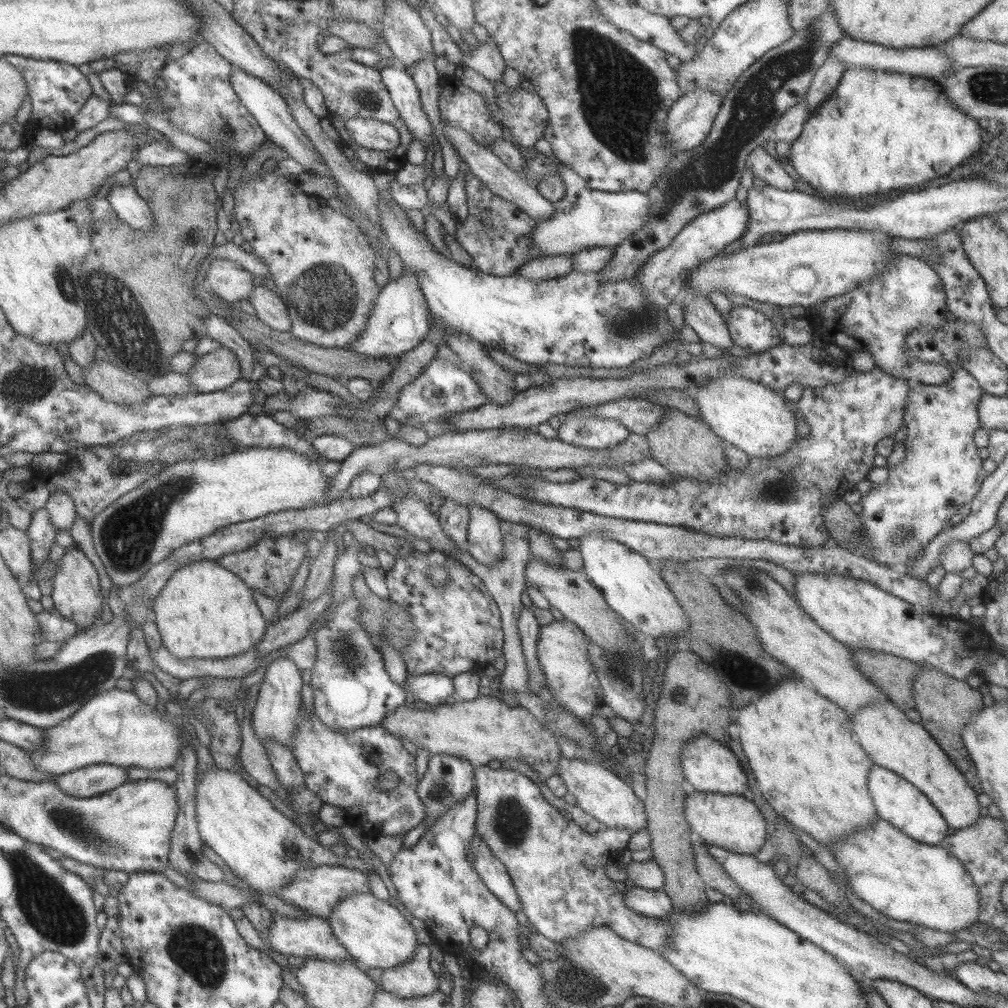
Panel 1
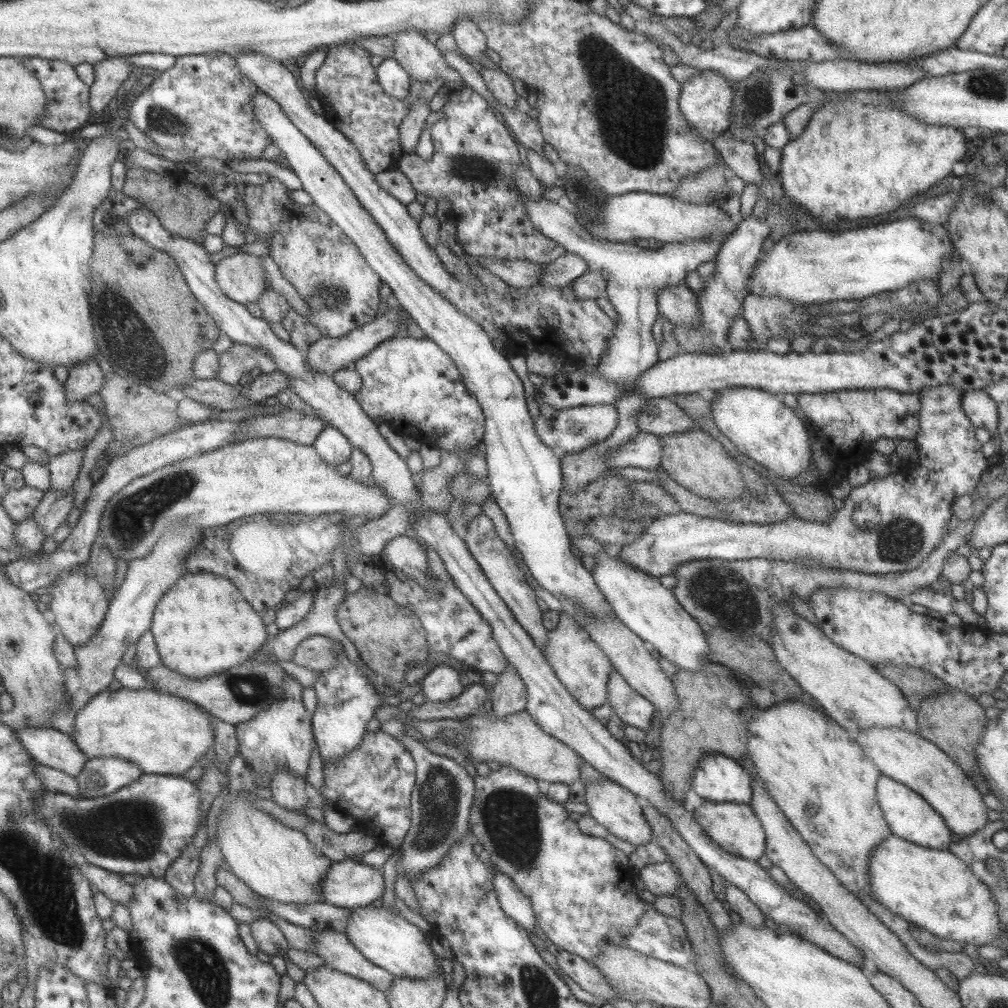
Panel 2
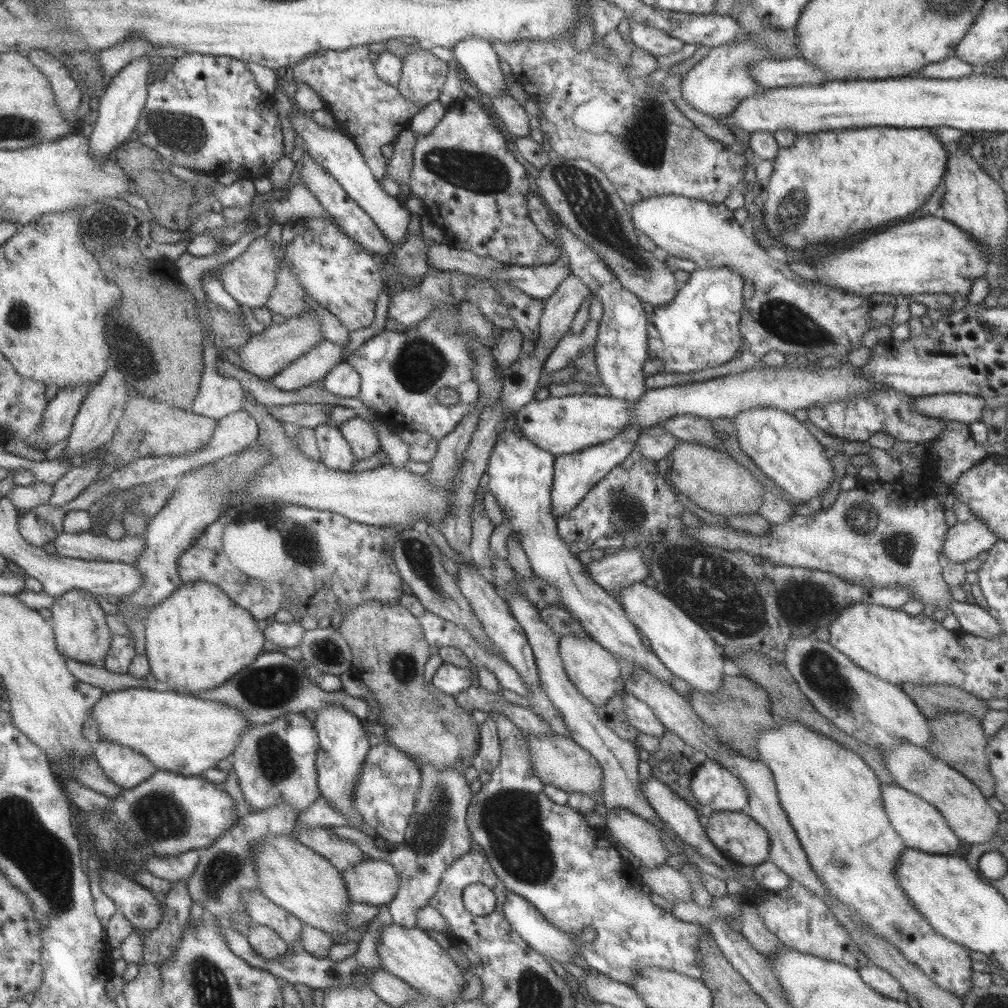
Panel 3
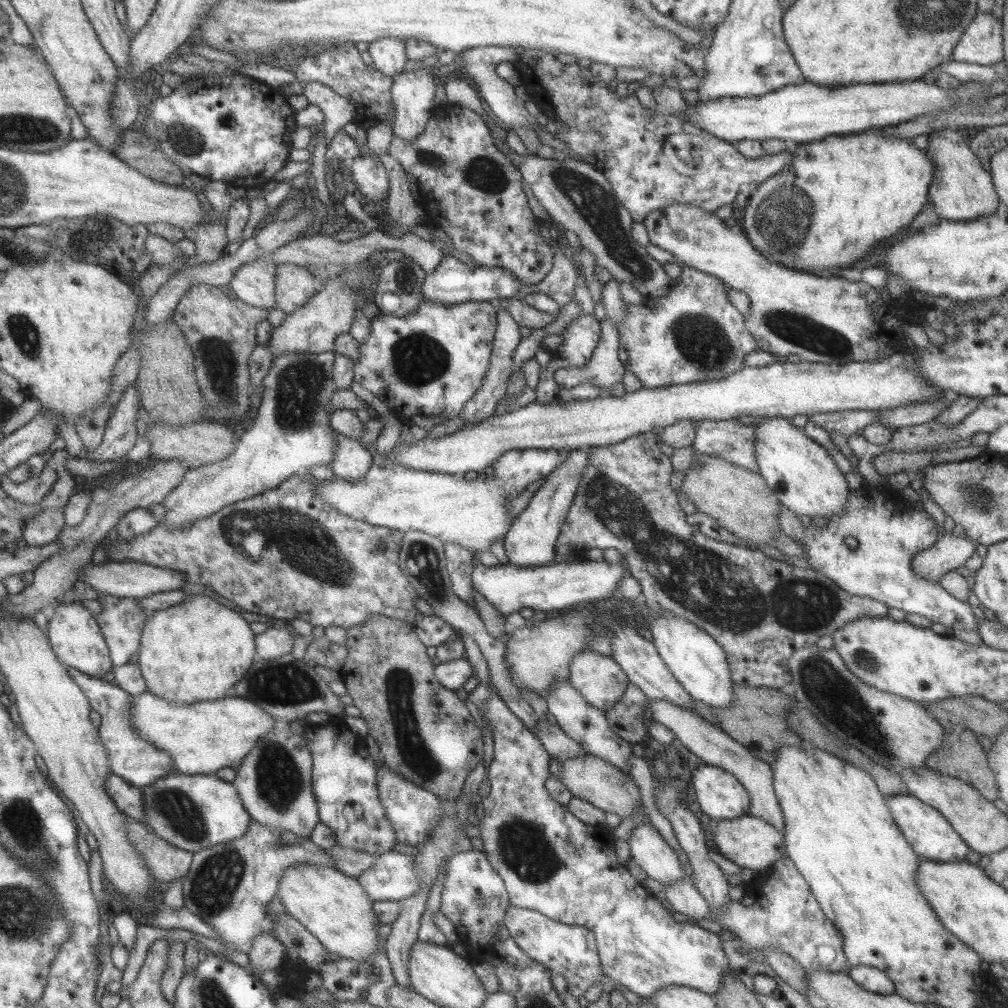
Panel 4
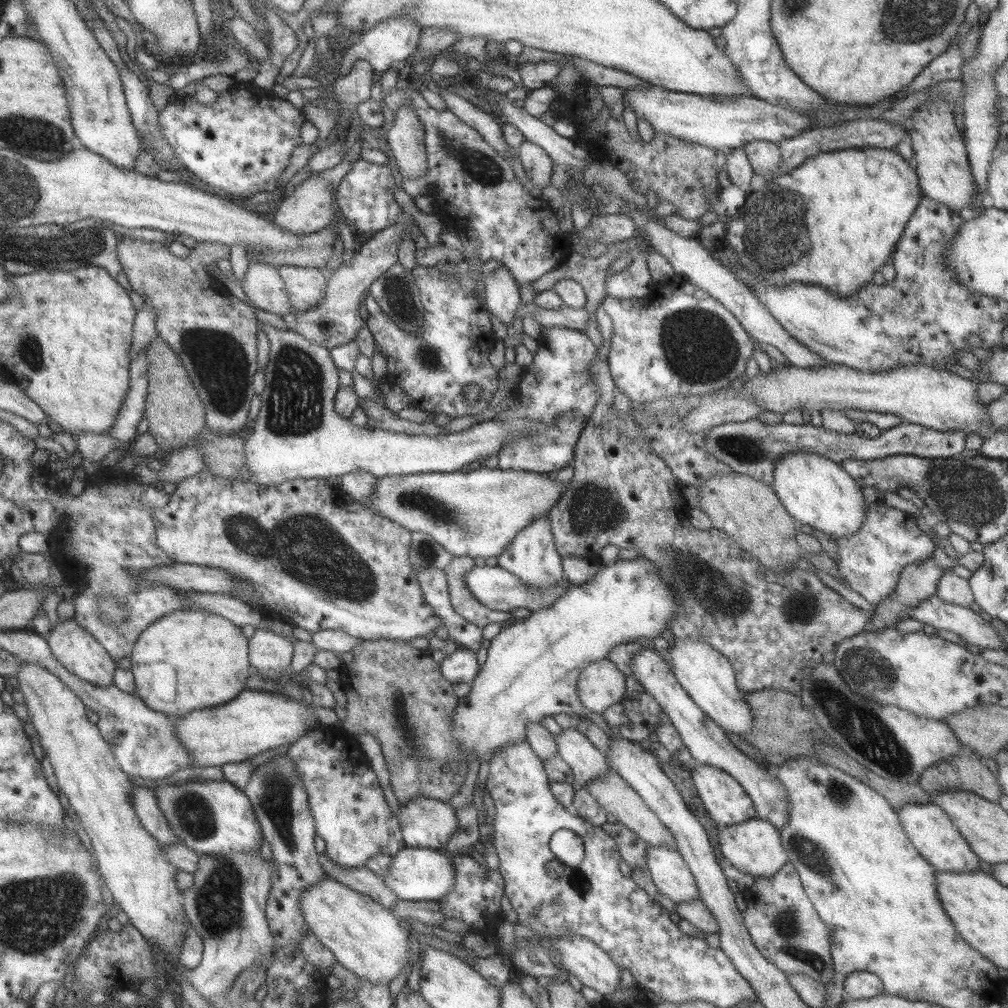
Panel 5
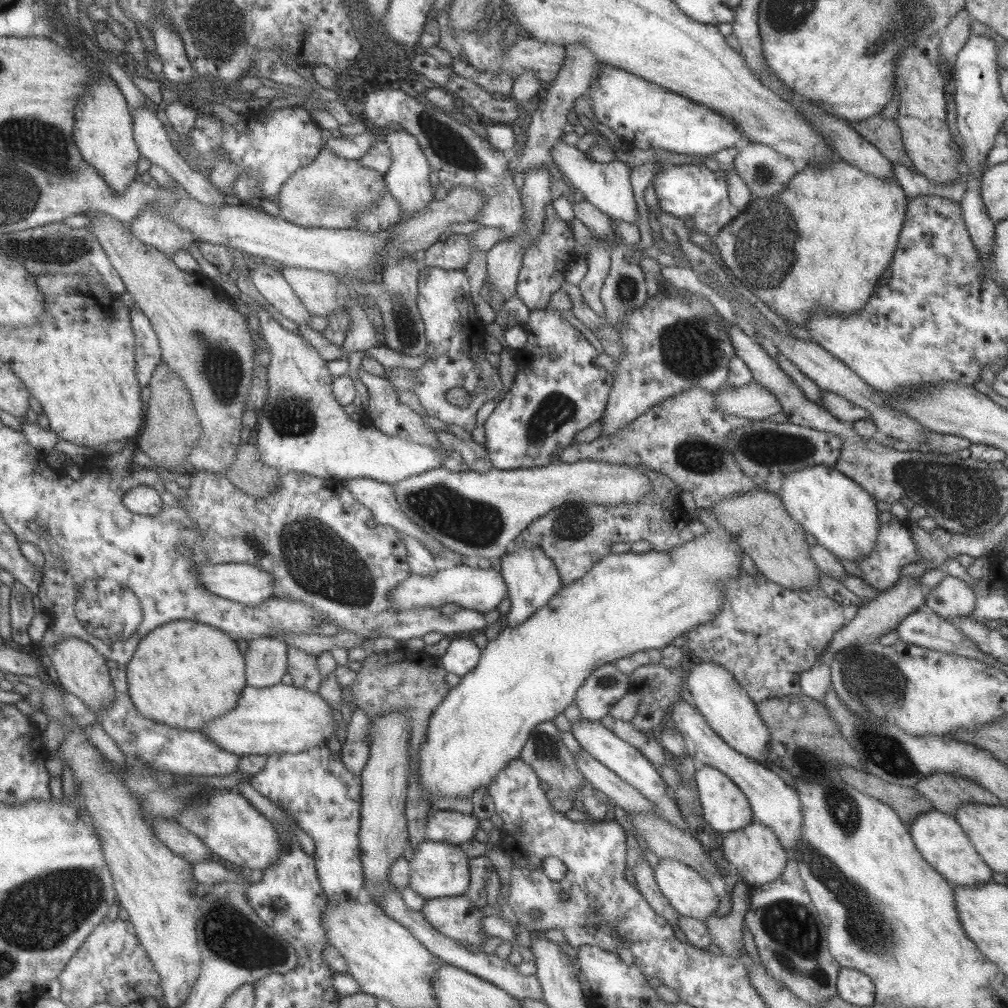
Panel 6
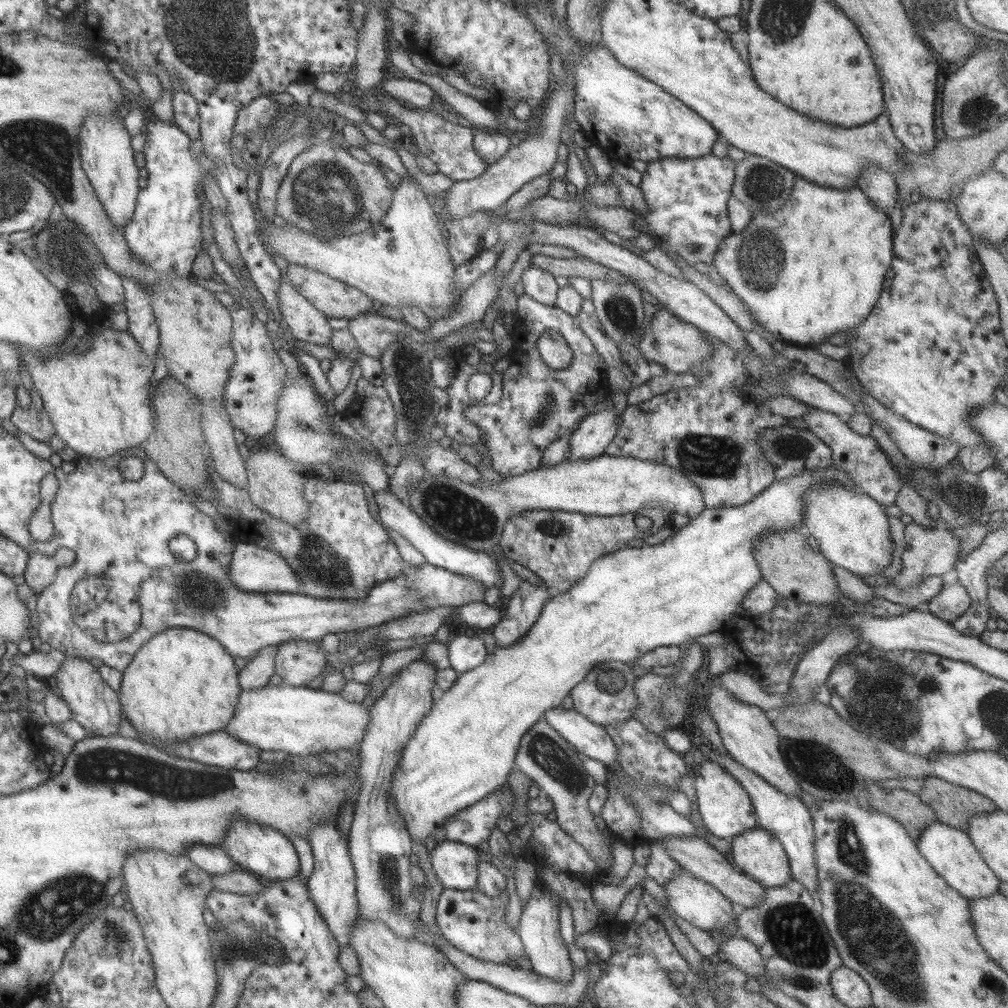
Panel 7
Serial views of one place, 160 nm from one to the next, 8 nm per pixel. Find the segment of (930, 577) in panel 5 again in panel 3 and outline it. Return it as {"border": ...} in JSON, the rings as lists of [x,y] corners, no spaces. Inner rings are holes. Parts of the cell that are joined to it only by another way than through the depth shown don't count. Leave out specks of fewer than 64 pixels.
{"border":[[[972,517],[947,529],[946,542],[943,542],[940,553],[948,562],[964,563],[982,550],[991,548],[998,539],[987,530],[982,520]]]}

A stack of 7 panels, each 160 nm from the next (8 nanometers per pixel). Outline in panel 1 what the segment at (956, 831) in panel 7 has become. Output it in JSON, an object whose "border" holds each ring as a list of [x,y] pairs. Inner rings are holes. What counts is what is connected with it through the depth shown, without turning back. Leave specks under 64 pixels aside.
{"border":[[[871,764],[867,775],[867,788],[878,818],[887,821],[910,839],[929,845],[939,845],[947,836],[949,826],[929,803],[928,798],[909,782],[897,777],[897,774]]]}

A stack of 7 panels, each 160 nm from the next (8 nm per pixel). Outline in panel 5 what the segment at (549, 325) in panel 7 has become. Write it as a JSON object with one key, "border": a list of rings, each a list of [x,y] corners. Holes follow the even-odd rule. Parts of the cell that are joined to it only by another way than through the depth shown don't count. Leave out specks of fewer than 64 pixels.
{"border":[[[540,326],[536,339],[537,350],[532,354],[528,368],[521,368],[513,395],[518,399],[511,408],[503,410],[495,420],[531,418],[541,420],[541,429],[532,435],[517,435],[503,443],[496,452],[497,468],[549,473],[571,464],[573,449],[582,426],[588,422],[599,399],[596,380],[590,373],[590,364],[597,349],[584,331]]]}

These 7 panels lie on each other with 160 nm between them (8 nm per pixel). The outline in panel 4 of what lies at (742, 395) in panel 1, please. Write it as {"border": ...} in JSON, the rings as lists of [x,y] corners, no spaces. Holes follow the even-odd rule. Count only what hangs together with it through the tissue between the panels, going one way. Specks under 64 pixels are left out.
{"border":[[[765,417],[756,424],[756,461],[765,486],[775,495],[780,504],[795,516],[815,516],[831,519],[844,512],[848,505],[848,487],[831,455],[823,446],[807,437],[799,427],[794,427],[787,418]]]}

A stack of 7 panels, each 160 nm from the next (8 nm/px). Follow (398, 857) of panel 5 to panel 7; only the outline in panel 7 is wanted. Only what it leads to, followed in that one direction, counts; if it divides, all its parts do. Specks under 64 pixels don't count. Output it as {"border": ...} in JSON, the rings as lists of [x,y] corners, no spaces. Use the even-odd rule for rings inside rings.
{"border":[[[447,838],[439,840],[430,854],[433,873],[443,889],[477,889],[478,862],[476,847]]]}

